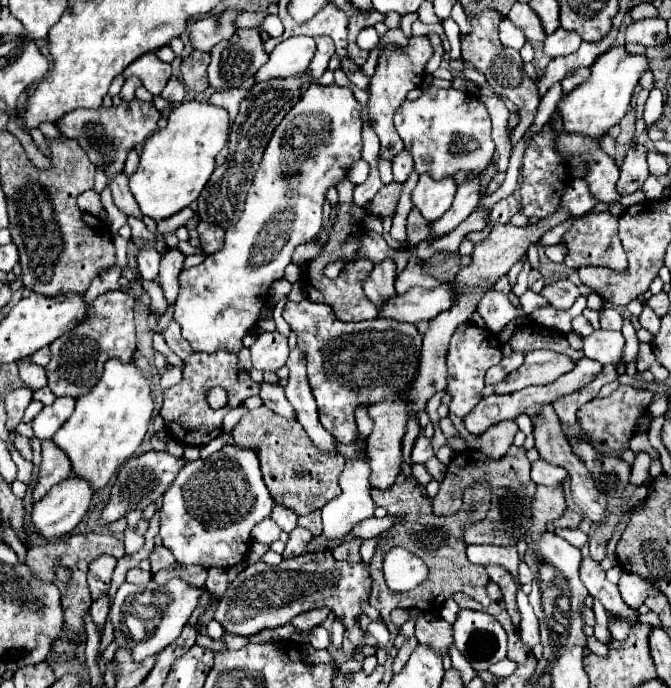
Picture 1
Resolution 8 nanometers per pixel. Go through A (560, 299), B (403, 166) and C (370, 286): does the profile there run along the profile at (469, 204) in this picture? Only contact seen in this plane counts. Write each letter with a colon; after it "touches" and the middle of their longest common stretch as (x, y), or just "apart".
A: apart
B: apart
C: apart

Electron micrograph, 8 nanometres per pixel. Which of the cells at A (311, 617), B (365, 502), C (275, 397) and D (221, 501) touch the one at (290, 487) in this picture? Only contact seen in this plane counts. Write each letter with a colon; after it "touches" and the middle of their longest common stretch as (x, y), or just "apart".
A: apart
B: touches (339, 485)
C: touches (276, 413)
D: touches (259, 469)

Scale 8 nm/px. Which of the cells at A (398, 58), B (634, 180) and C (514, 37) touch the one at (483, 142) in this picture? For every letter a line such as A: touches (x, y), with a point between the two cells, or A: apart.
A: touches (394, 125)
B: apart
C: apart

